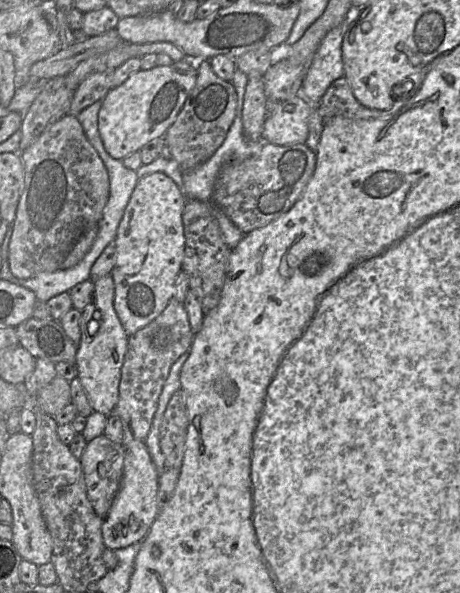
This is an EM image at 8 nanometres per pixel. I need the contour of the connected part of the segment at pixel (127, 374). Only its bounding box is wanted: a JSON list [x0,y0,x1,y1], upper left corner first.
[113,297,195,450]

